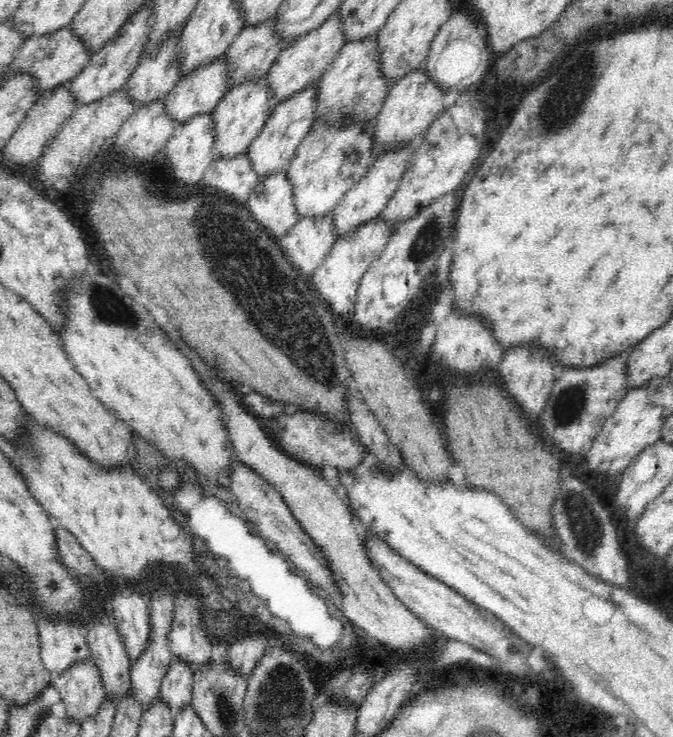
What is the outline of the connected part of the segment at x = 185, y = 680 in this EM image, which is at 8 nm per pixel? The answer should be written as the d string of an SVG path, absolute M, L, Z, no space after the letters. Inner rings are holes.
M173 656L160 692L161 699L168 705L173 714L178 714L191 706L194 673L190 665Z

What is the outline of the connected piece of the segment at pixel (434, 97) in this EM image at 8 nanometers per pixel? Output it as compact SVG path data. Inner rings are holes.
M423 68L413 70L402 79L397 79L390 86L386 100L378 113L373 134L373 160L377 154L390 152L408 142L418 139L422 132L444 112L443 91L433 80L429 79Z

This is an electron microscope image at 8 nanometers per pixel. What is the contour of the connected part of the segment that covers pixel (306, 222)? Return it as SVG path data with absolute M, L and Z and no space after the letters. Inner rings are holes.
M333 213L326 216L304 216L276 242L289 262L303 275L310 275L328 256L337 240Z

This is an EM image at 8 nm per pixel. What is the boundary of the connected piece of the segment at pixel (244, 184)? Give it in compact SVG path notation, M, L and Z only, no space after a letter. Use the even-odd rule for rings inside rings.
M244 153L234 158L215 158L202 182L226 194L233 202L245 205L259 180L250 158Z

